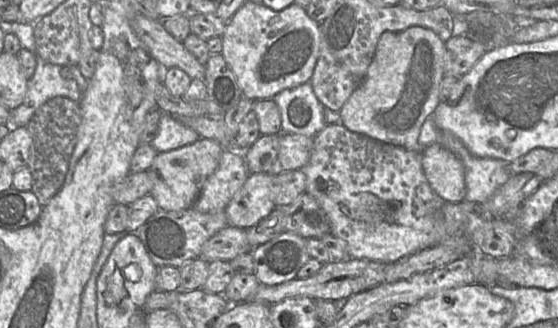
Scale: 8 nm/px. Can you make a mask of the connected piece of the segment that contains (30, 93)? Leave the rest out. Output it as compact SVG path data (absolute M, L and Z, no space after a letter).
M38 59L33 76L28 80L25 101L28 99L33 115L36 110L48 100L57 96L67 97L74 102L80 102L82 91L73 79L63 78L61 66Z

